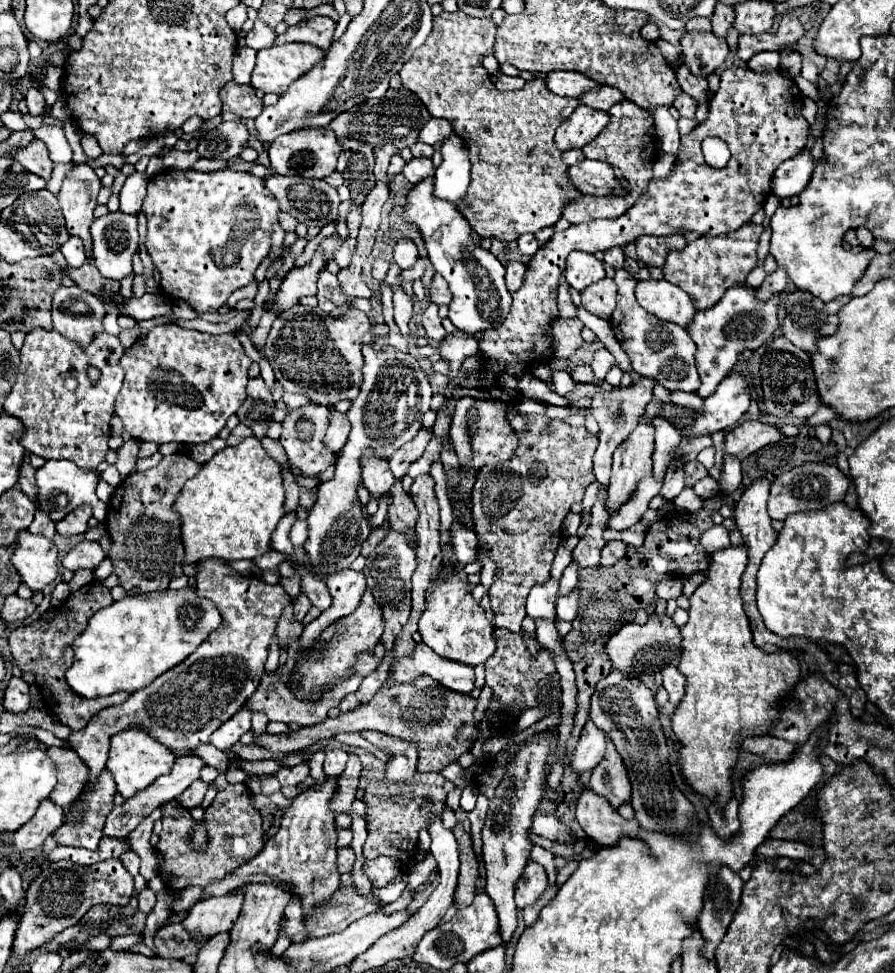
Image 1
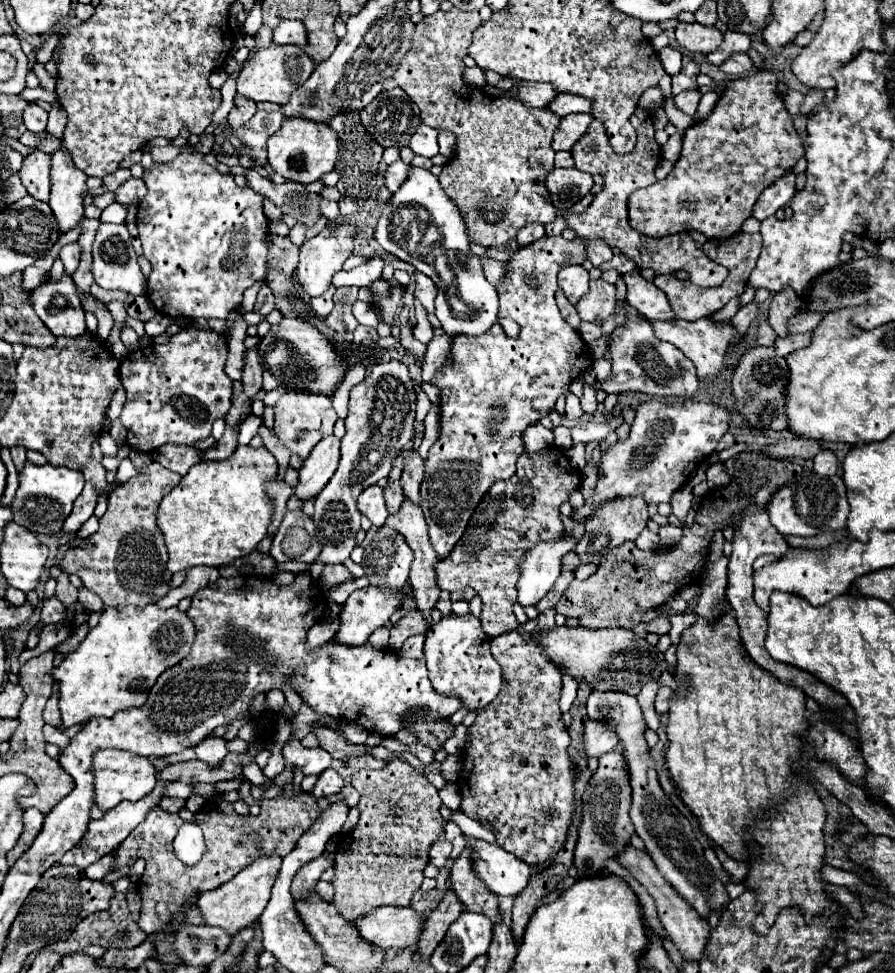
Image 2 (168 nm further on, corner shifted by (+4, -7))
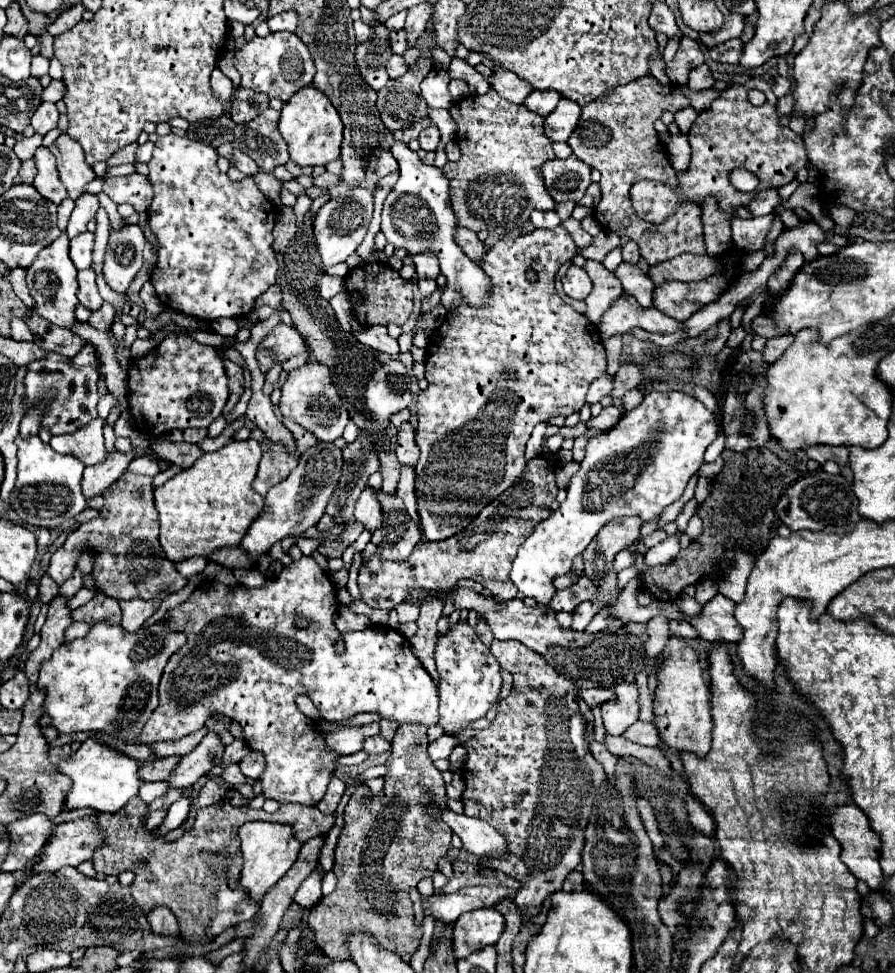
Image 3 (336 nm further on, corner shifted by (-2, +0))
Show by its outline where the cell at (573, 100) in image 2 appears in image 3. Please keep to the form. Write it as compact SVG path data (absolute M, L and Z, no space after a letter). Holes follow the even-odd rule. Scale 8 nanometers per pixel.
M534 90L530 94L530 98L526 98L524 104L528 106L528 110L544 116L544 114L550 114L554 110L554 106L558 104L558 100L560 100L560 94L556 94L556 92L550 92L550 90L548 92Z

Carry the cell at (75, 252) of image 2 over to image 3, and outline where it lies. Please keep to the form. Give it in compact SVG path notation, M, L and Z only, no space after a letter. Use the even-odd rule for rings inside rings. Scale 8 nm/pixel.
M84 232L70 240L70 258L76 264L78 270L86 270L92 266L92 246L94 246L94 234Z

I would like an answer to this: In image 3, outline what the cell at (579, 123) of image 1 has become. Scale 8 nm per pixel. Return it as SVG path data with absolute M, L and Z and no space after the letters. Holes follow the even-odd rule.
M562 100L544 118L544 130L552 142L566 142L580 118L580 106L574 100Z

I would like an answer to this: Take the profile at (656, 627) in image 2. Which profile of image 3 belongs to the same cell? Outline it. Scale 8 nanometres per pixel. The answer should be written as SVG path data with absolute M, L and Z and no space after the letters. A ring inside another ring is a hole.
M670 620L670 632L682 636L682 638L698 638L698 632L690 626L690 622L686 620Z

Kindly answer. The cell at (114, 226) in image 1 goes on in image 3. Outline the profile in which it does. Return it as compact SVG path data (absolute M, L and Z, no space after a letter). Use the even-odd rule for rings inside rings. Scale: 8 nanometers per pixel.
M130 224L122 230L110 232L104 260L104 278L114 292L124 294L136 272L142 268L144 244L146 240L140 226Z

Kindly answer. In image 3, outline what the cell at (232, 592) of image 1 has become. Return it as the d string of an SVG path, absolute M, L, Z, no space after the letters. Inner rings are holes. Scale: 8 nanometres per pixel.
M302 556L300 560L286 564L282 574L276 580L268 580L264 588L240 590L217 580L203 581L202 586L198 586L186 602L166 612L168 630L184 632L188 640L178 652L174 652L174 656L170 656L164 668L160 680L160 704L146 722L138 742L152 744L158 740L180 740L190 732L200 730L206 718L210 718L214 712L222 712L242 726L248 748L266 756L266 770L260 774L262 794L280 804L290 802L316 806L326 794L330 774L336 770L336 760L340 754L334 754L330 748L326 748L326 740L320 738L318 724L298 710L294 702L296 694L310 694L324 720L348 720L360 712L378 712L382 718L396 720L398 724L436 724L436 684L412 654L408 642L400 642L400 632L386 628L384 624L372 624L360 632L340 634L332 622L334 604L334 586L312 556ZM302 616L310 618L312 622L308 628L298 630L294 628L294 620ZM340 638L344 642L342 654L338 654L334 648Z

